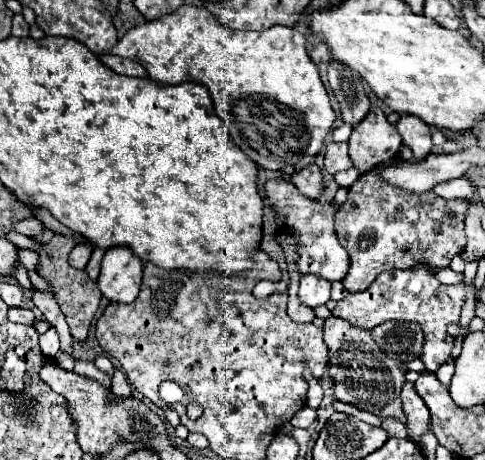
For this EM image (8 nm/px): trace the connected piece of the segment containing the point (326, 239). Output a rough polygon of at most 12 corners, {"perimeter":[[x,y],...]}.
{"perimeter":[[267,181],[297,241],[301,273],[343,281],[349,255],[333,231],[337,207]]}

